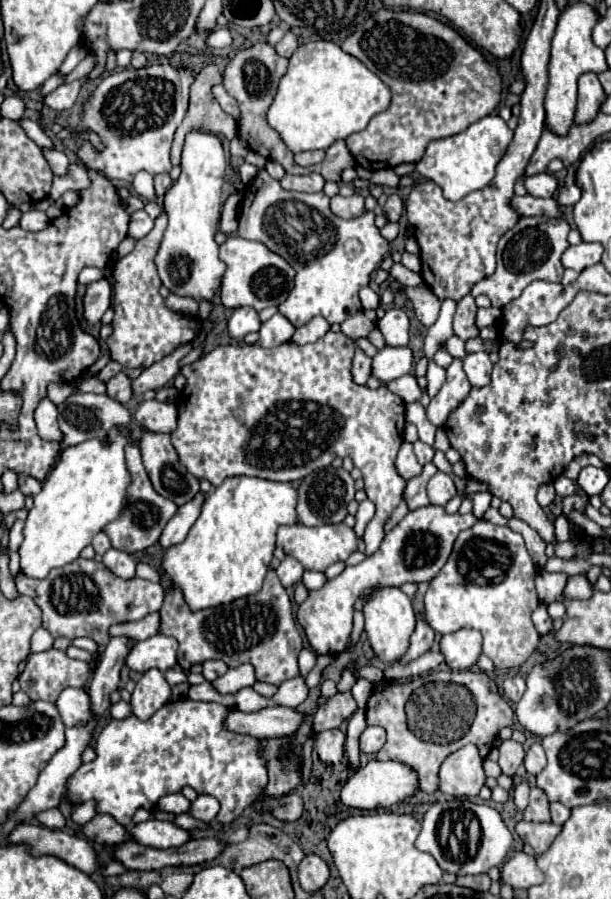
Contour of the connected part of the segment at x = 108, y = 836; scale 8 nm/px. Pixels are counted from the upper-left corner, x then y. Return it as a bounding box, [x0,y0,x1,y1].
[83,815,129,845]

